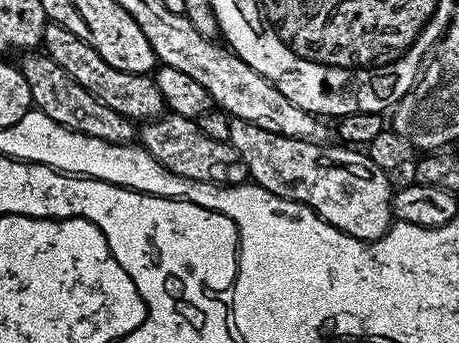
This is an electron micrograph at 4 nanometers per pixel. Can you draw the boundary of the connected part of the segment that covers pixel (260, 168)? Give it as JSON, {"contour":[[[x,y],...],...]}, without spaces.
{"contour":[[[231,118],[231,147],[239,153],[239,159],[245,164],[250,181],[254,185],[273,192],[278,198],[290,202],[299,202],[308,206],[315,215],[325,219],[333,228],[341,233],[359,238],[363,242],[376,242],[387,233],[393,225],[391,217],[391,195],[393,185],[388,171],[373,164],[366,153],[346,144],[324,144],[322,142],[306,142],[289,136],[281,136],[277,132],[269,132],[257,124],[249,124],[240,118]]]}

